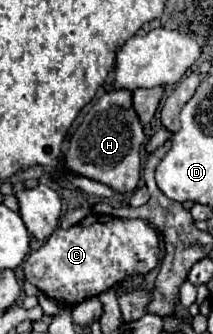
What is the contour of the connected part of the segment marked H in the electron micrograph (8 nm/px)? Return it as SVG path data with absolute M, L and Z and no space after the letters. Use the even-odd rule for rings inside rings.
M109 90L91 108L85 110L81 124L77 126L71 146L63 156L65 166L87 178L99 180L111 186L115 192L129 194L137 188L141 176L141 146L145 142L143 124L139 122L129 90Z

